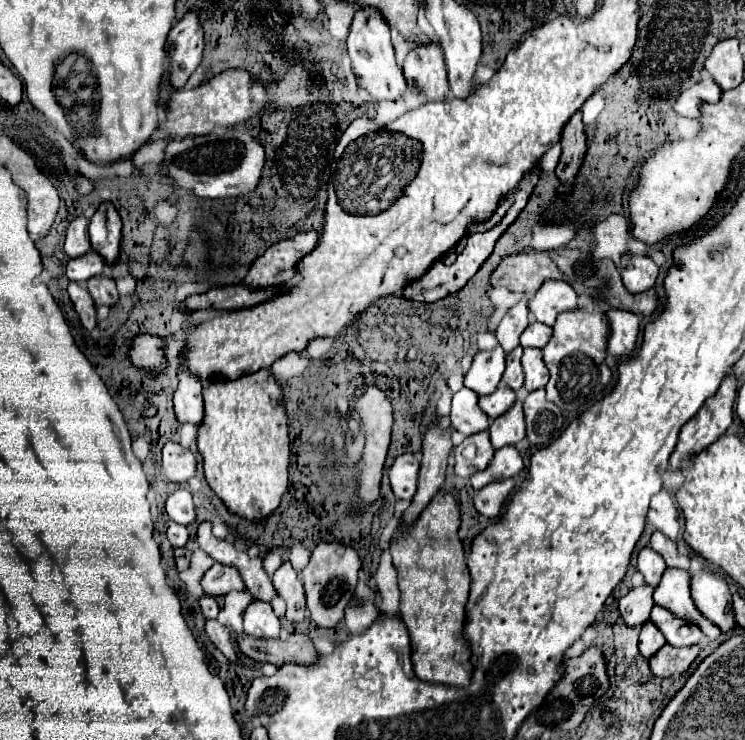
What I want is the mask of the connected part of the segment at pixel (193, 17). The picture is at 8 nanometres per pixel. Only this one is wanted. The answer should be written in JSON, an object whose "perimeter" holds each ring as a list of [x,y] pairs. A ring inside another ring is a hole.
{"perimeter":[[[188,12],[180,22],[176,22],[168,36],[170,42],[176,44],[170,54],[170,82],[176,88],[182,88],[190,74],[202,62],[204,52],[204,28],[198,20],[196,12]]]}

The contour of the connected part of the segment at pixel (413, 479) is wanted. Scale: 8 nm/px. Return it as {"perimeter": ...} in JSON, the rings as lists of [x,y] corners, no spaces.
{"perimeter":[[[406,452],[394,460],[394,468],[390,468],[388,476],[394,488],[394,494],[398,498],[412,500],[418,484],[418,470],[420,470],[420,462],[412,452]]]}

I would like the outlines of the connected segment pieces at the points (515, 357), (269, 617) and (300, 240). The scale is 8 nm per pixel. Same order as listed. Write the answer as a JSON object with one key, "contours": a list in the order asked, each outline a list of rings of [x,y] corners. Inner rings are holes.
{"contours":[[[[522,346],[514,348],[508,356],[506,356],[506,370],[504,370],[504,384],[510,386],[512,390],[520,390],[524,386],[524,372],[522,372],[522,364],[520,364],[520,358],[522,358]]],[[[250,602],[244,612],[244,632],[254,638],[278,638],[280,620],[268,602]]],[[[304,232],[296,234],[294,238],[272,244],[248,268],[248,274],[244,276],[242,284],[254,290],[262,290],[262,288],[278,288],[290,282],[294,278],[294,264],[302,256],[306,256],[306,252],[312,252],[316,242],[318,242],[316,232]]]]}

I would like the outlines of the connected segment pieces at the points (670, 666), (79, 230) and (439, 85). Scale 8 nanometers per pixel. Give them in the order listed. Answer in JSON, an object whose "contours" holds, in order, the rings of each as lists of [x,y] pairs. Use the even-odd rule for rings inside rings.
{"contours":[[[[664,644],[652,658],[650,658],[650,672],[658,678],[670,678],[674,674],[684,674],[694,658],[698,656],[698,646],[688,648],[674,648],[670,644]]],[[[78,216],[72,220],[66,228],[66,242],[64,242],[64,252],[70,258],[78,258],[88,254],[90,248],[90,238],[88,238],[88,220],[84,216]]],[[[436,42],[412,44],[412,50],[404,60],[404,76],[426,92],[426,100],[444,100],[448,94],[446,62]]]]}

